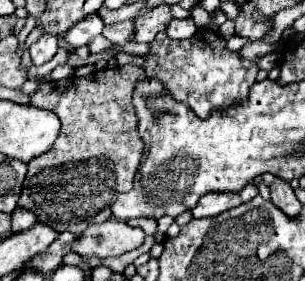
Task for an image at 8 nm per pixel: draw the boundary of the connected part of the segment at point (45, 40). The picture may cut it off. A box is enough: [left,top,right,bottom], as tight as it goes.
[30,35,58,65]

